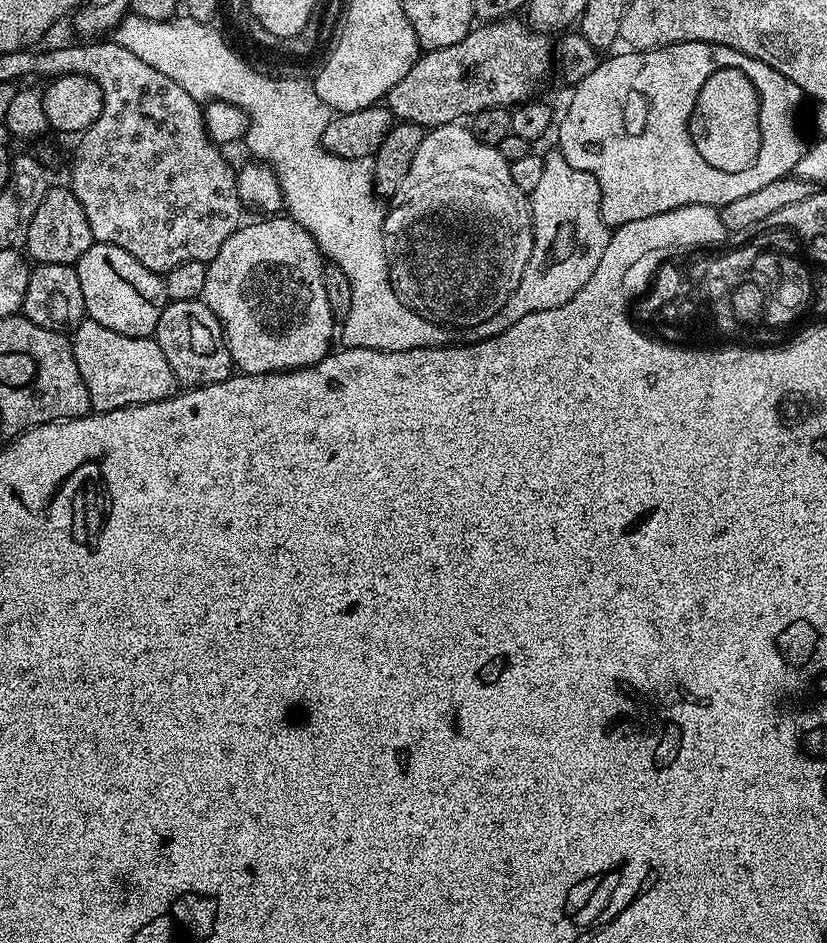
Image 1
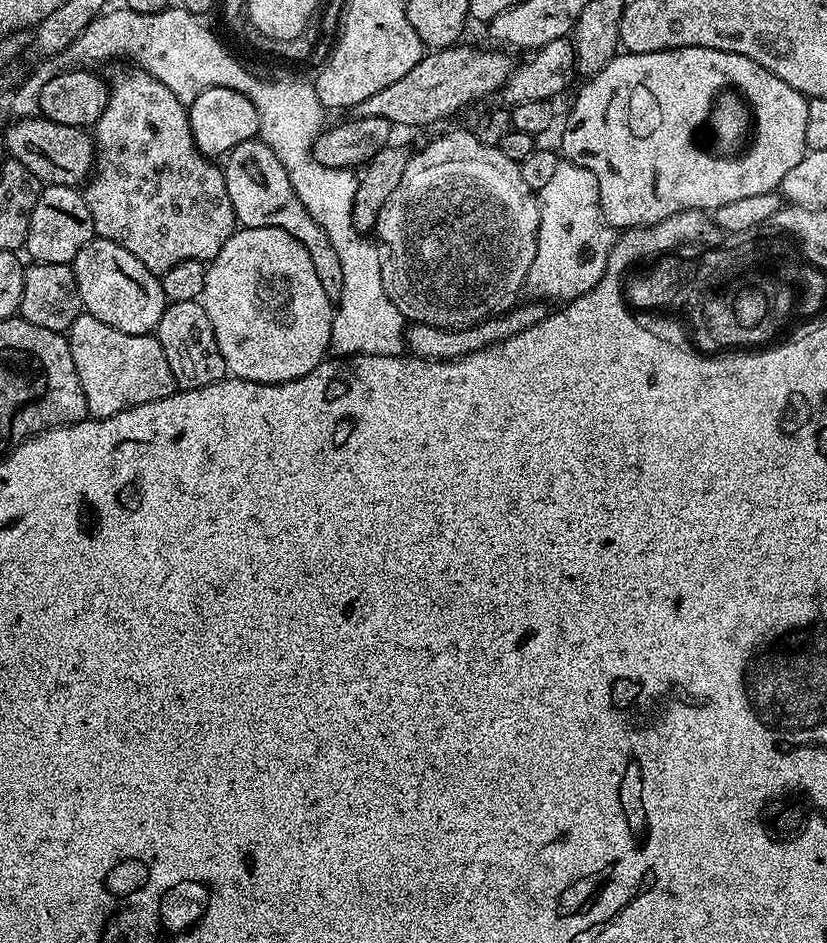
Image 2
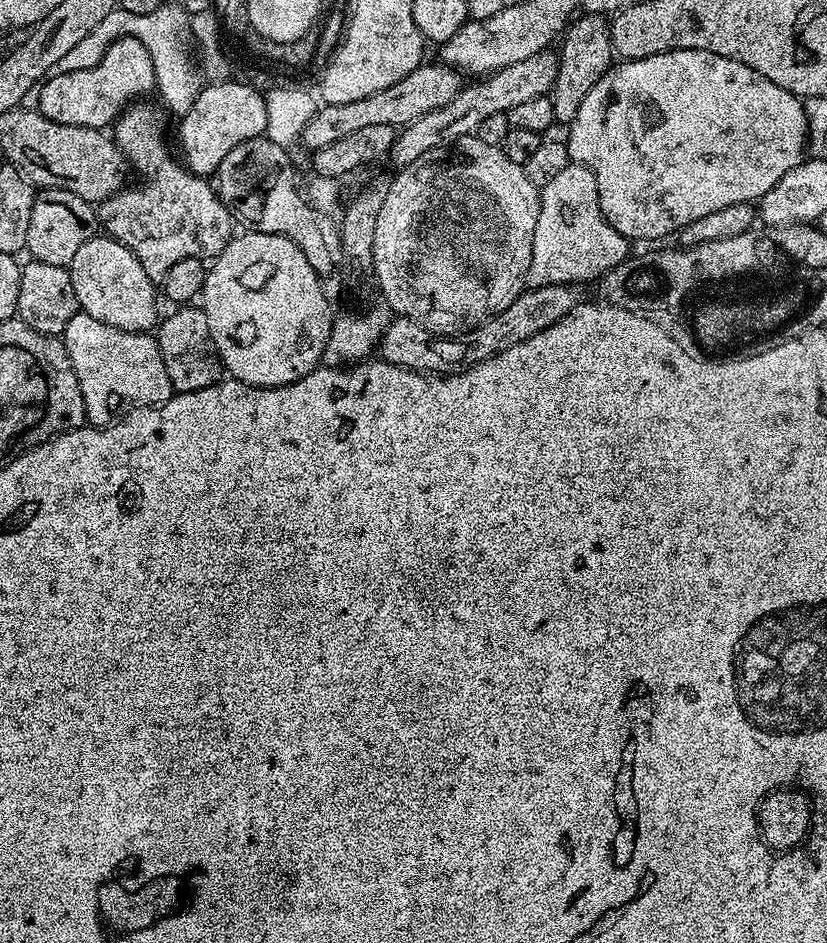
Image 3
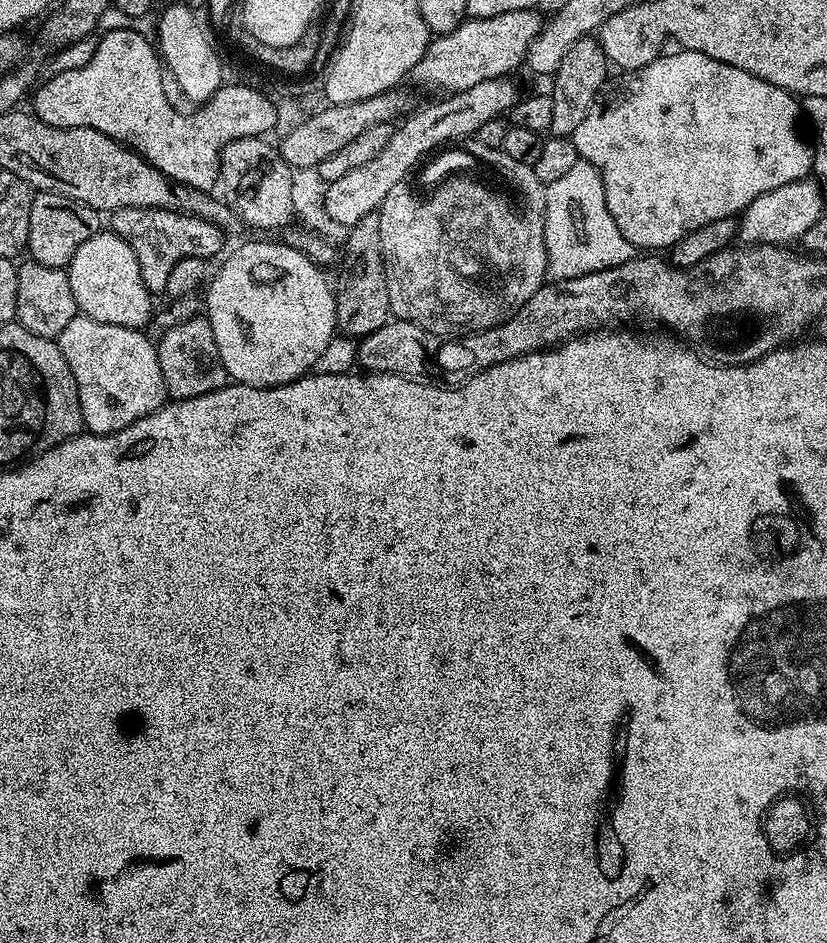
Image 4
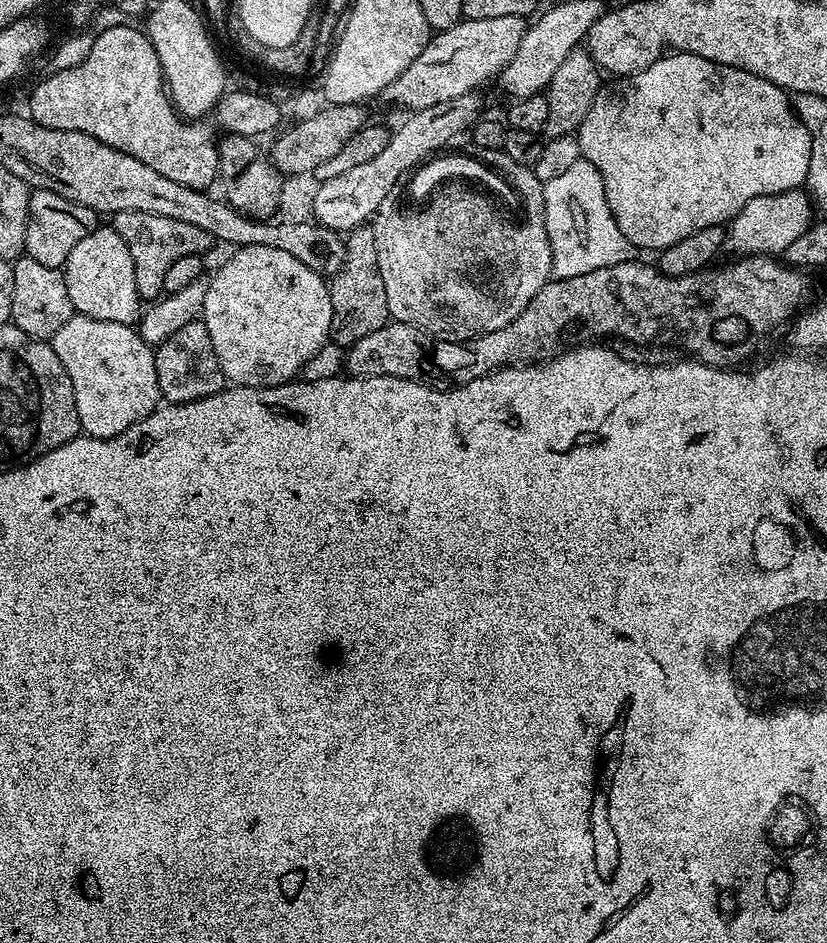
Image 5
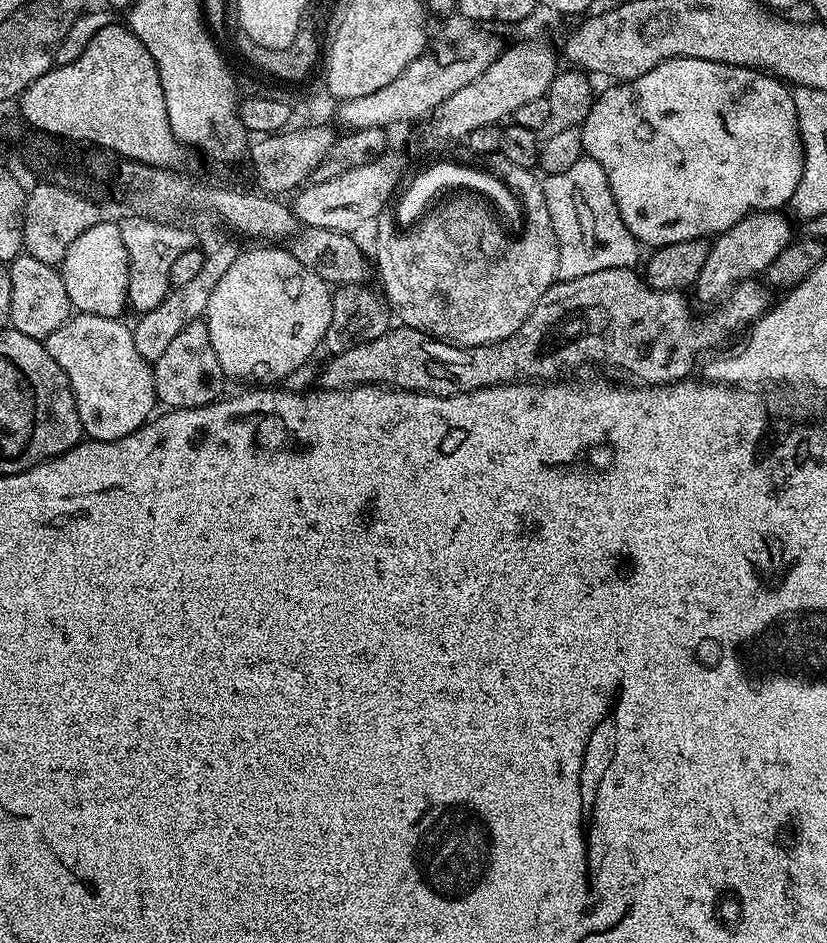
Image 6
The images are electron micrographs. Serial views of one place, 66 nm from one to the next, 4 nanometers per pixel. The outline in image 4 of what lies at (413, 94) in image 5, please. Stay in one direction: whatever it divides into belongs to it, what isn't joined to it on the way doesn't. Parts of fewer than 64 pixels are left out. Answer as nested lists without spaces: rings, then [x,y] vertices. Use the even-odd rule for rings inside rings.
[[[510,10],[510,14],[498,14],[494,18],[465,19],[457,28],[437,35],[429,43],[426,54],[422,54],[419,62],[412,67],[411,75],[432,88],[445,88],[443,91],[451,94],[470,90],[470,86],[478,86],[478,82],[486,82],[490,78],[515,73],[515,68],[525,63],[530,42],[534,42],[542,27],[542,16],[540,20],[538,13],[536,10]]]

